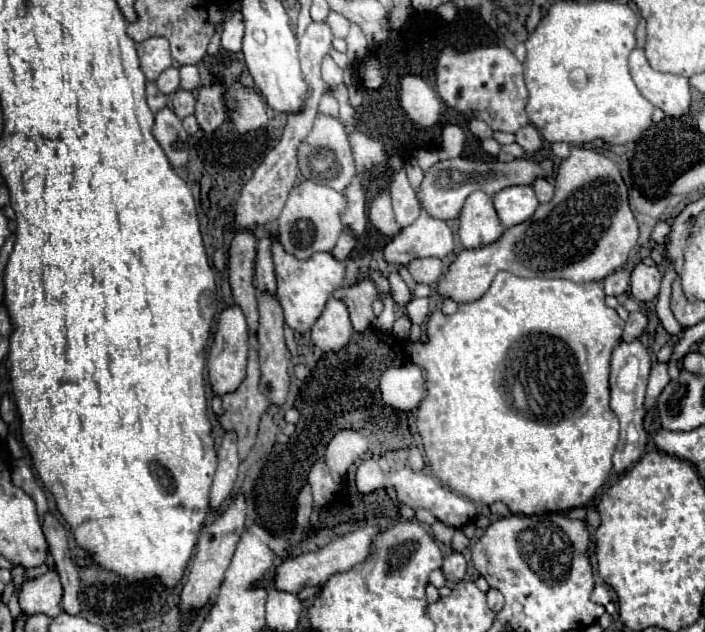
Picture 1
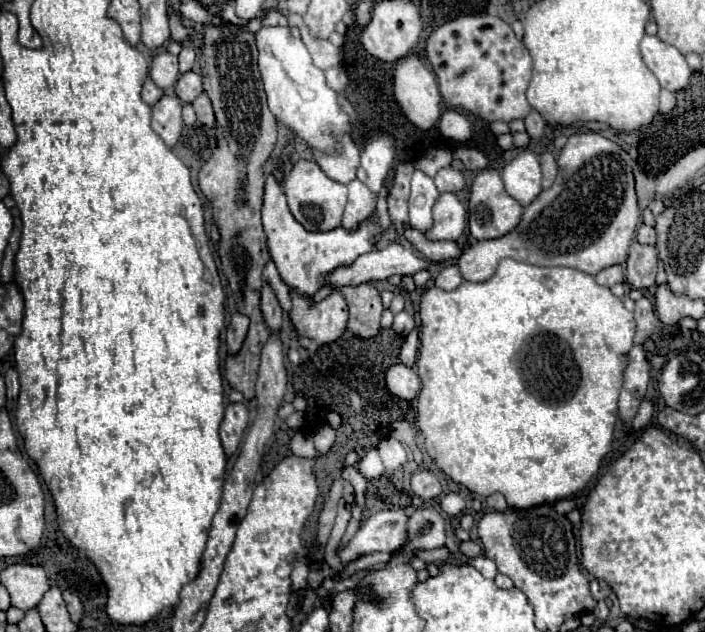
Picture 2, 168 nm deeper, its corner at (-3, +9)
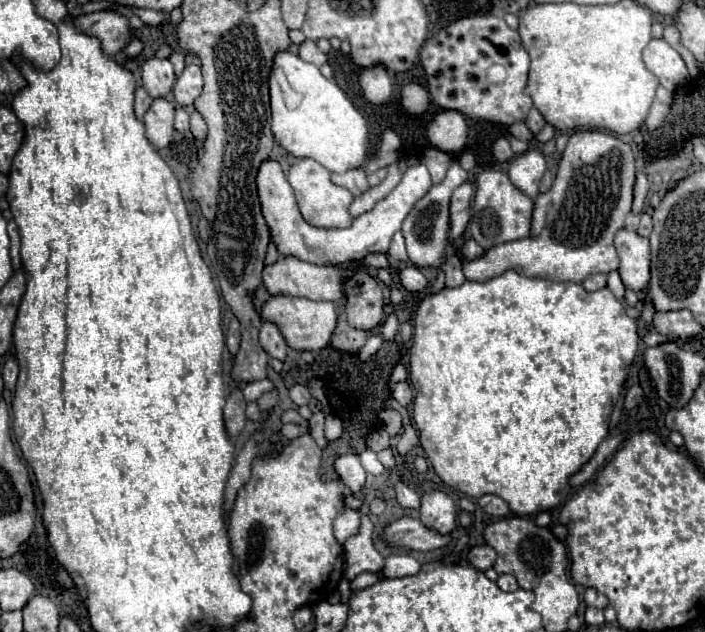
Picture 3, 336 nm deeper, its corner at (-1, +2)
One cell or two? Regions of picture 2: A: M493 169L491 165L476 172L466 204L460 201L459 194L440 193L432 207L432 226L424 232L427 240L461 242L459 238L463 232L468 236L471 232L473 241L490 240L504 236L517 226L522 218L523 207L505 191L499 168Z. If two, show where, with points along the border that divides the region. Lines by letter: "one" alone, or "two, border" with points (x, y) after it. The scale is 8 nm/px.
A: two, border (466, 204), (467, 219), (467, 233)

